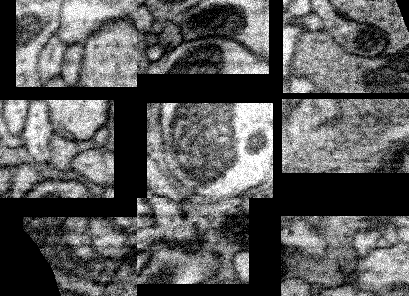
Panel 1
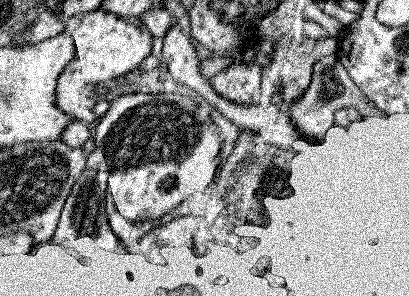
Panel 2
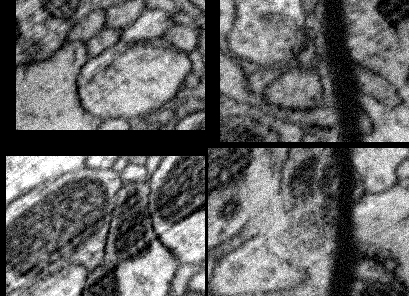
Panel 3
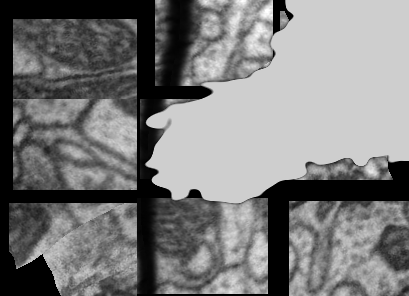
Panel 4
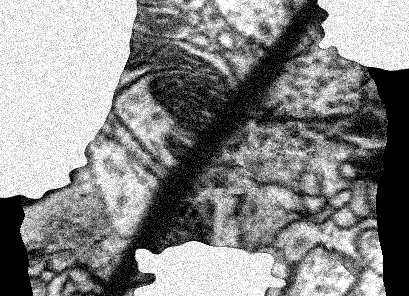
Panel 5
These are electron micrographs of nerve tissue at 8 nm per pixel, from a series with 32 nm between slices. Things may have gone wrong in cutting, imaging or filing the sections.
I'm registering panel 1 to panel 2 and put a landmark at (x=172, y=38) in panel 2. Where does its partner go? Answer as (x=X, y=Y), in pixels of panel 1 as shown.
(x=78, y=158)

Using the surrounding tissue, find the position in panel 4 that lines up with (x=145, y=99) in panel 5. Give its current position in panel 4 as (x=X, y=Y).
(x=112, y=113)

